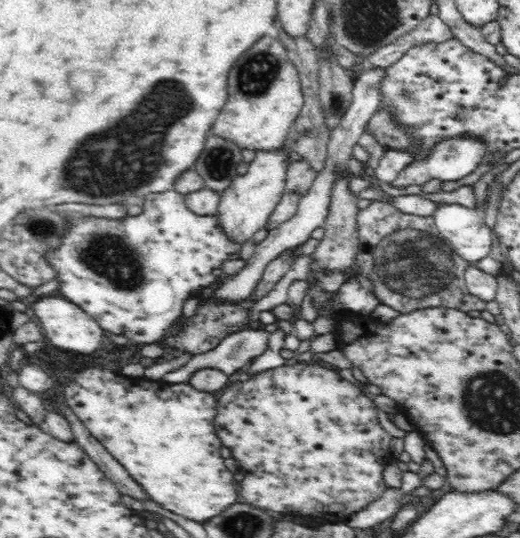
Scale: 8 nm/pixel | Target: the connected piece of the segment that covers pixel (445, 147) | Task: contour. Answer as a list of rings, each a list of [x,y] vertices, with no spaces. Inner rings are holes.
[[[456,138],[442,142],[425,161],[412,161],[392,183],[397,188],[421,185],[430,179],[457,181],[471,175],[486,155],[481,142]]]

